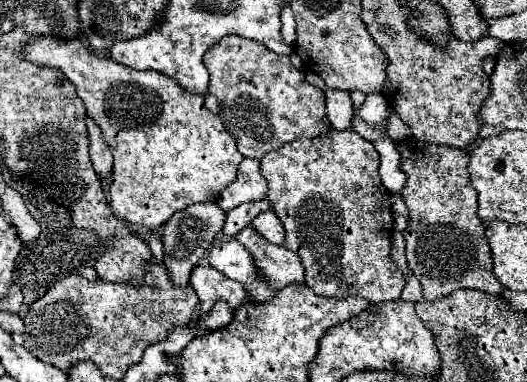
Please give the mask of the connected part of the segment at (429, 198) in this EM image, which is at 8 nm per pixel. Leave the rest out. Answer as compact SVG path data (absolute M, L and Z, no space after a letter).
M408 137L398 141L400 169L406 173L402 197L408 207L408 227L402 231L406 239L406 261L412 275L422 285L424 301L448 297L458 289L478 289L498 295L504 287L492 277L492 255L484 225L478 217L476 189L470 183L470 153L432 145Z

